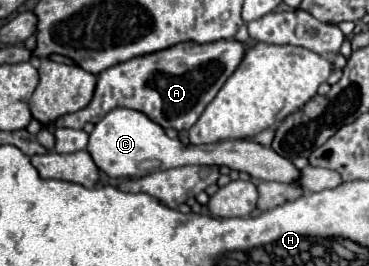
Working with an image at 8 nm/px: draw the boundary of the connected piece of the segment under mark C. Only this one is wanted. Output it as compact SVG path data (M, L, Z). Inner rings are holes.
M112 109L100 123L96 123L90 133L88 153L100 171L108 177L144 177L152 171L172 169L182 165L226 165L236 171L246 171L250 177L260 181L278 181L296 185L300 179L300 169L292 161L278 155L274 149L258 145L254 141L220 141L212 145L182 145L178 139L170 139L166 131L148 119L142 111L134 109Z

